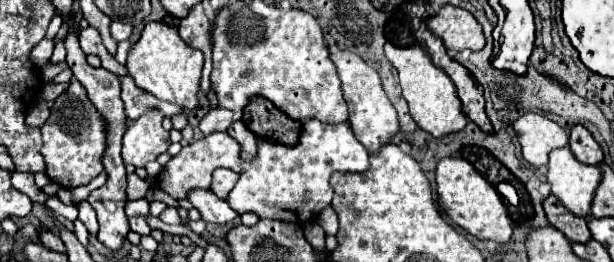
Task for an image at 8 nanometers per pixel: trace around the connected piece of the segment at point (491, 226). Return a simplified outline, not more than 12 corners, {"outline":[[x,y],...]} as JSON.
{"outline":[[457,157],[437,163],[439,205],[477,239],[509,241],[495,187]]}

